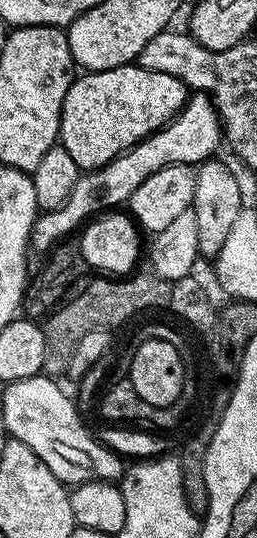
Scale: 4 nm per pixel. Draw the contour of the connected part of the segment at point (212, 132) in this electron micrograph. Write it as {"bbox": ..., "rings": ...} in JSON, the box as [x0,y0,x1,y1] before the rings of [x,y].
{"bbox":[120,92,223,196],"rings":[[[204,92],[189,95],[185,105],[180,109],[180,115],[175,116],[168,124],[164,124],[156,132],[151,132],[145,140],[138,141],[132,148],[128,148],[120,157],[124,159],[124,189],[132,196],[150,174],[162,170],[162,166],[175,164],[191,164],[199,166],[205,160],[213,159],[217,155],[216,147],[221,147],[223,128],[220,117],[216,115],[216,105],[213,97]]]}

